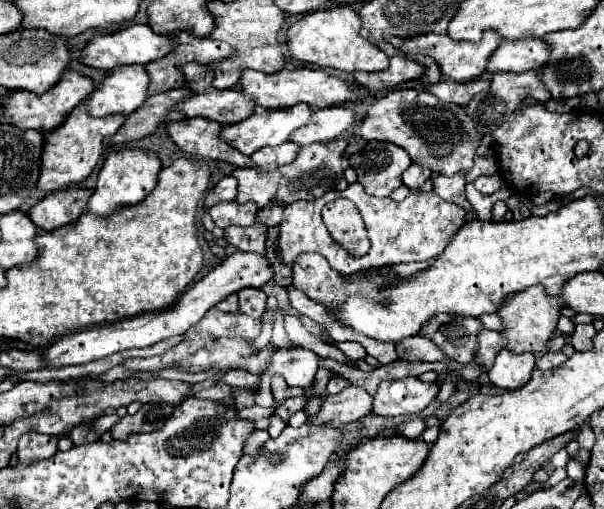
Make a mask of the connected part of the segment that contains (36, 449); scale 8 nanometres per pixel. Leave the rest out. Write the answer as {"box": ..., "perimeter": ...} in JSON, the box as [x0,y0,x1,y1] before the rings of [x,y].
{"box":[18,432,58,462],"perimeter":[[[26,432],[20,436],[20,442],[18,442],[20,462],[44,460],[56,452],[58,452],[58,436],[48,436],[40,432]]]}

